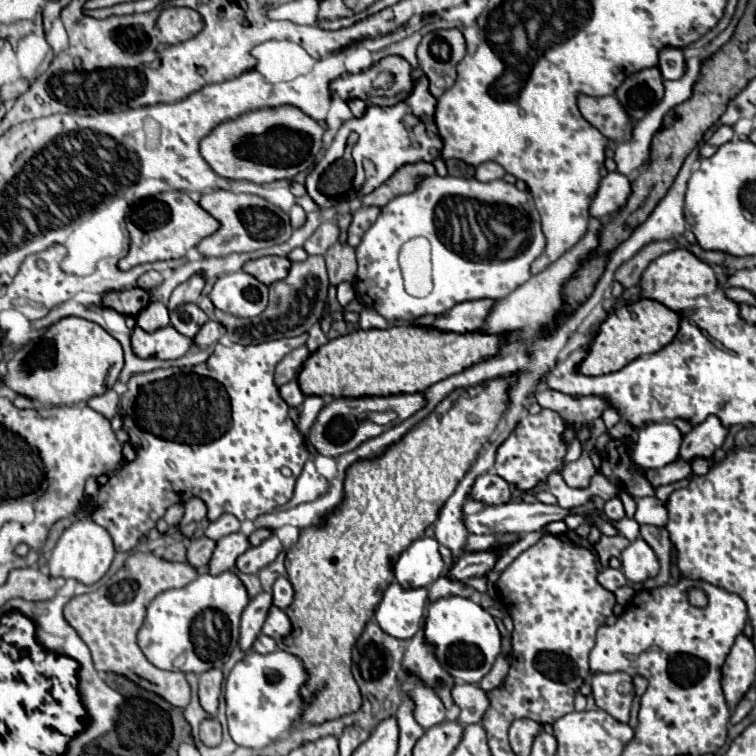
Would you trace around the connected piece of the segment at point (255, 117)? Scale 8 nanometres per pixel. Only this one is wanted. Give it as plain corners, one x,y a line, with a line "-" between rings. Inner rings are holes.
292,105
282,107
266,107
266,109
254,109
248,111
236,119
224,121
216,125
202,141
200,141
200,153
206,159
206,163
224,179
244,179
252,183
272,183
276,179
292,179
300,171
306,171
312,163
318,151
322,149
322,125
312,121
304,111

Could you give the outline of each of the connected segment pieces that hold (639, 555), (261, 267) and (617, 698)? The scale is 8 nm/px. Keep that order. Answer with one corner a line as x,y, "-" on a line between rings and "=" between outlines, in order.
642,537
632,541
622,551
620,561
622,561
622,573
626,575
628,581
644,583
646,579
658,575
658,559
=
260,257
254,261
248,261
244,265
244,271
254,275
264,285
272,285
274,281
280,281
290,271
290,259
288,257
=
616,671
616,673
596,673
596,675
592,675
592,681
590,681
596,705
602,711
610,713
616,721
628,723
632,697
620,695
620,691
618,691
620,683
632,683
632,677
628,673

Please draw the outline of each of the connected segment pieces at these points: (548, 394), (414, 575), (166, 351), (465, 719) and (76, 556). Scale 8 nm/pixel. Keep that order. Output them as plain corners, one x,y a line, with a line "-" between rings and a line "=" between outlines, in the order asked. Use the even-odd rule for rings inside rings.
536,389
534,399
538,401
540,407
548,407
556,413
560,413
568,425
564,439
570,443
574,433
580,429
582,423
590,423
592,419
600,417
604,409
612,407
612,403
606,397
598,395
588,395
588,397
570,397
566,393
550,391
550,389
-
574,425
574,427
570,427
=
434,537
416,539
396,561
396,581
404,589
426,587
434,583
446,569
438,547
440,543
=
172,325
144,333
140,327
132,331
132,349
138,357
158,357
158,359
178,359
194,347
194,341
178,333
=
468,683
454,685
452,699
460,707
460,715
456,721
464,723
464,725
478,723
488,707
486,693
478,685
468,685
=
90,517
78,519
74,521
58,539
52,557
48,561
48,569
52,577
64,577
64,579
76,579
84,585
94,585
96,581
100,581
106,571
110,569
112,561
114,561
114,545
112,539
108,537
108,531
102,529
100,525
96,525

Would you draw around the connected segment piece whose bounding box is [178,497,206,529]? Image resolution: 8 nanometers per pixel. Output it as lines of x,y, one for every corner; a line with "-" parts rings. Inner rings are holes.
198,497
186,501
186,503
184,503
184,509
186,509
186,513
184,513
184,517
182,517
180,525
178,525
180,529
182,529
184,525
188,525
190,521
202,521
202,519
206,517
206,505
204,505
204,501
200,501

